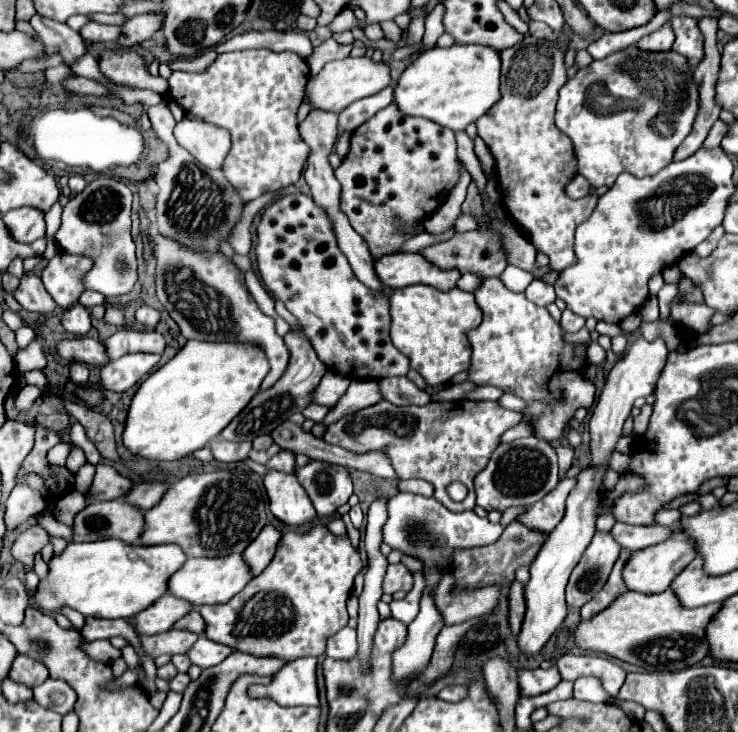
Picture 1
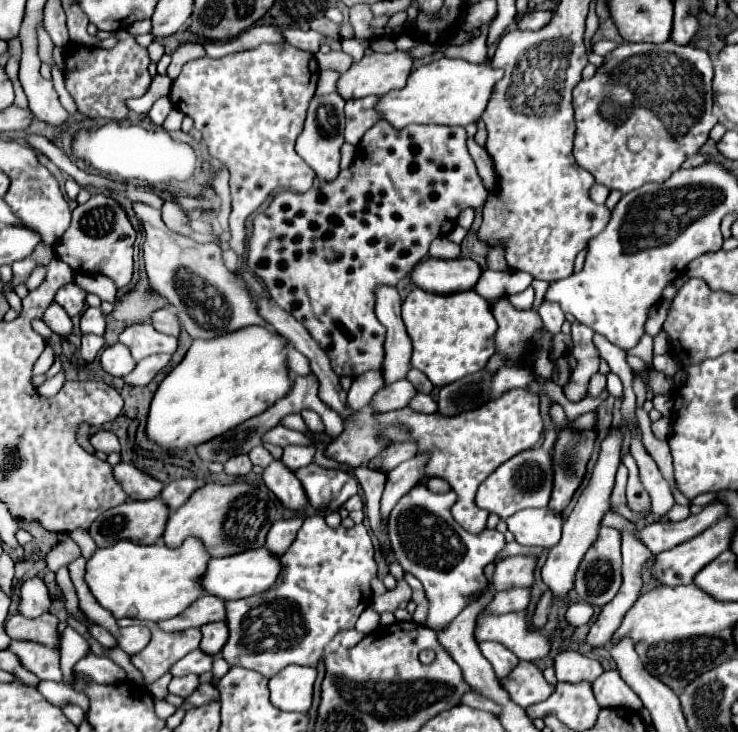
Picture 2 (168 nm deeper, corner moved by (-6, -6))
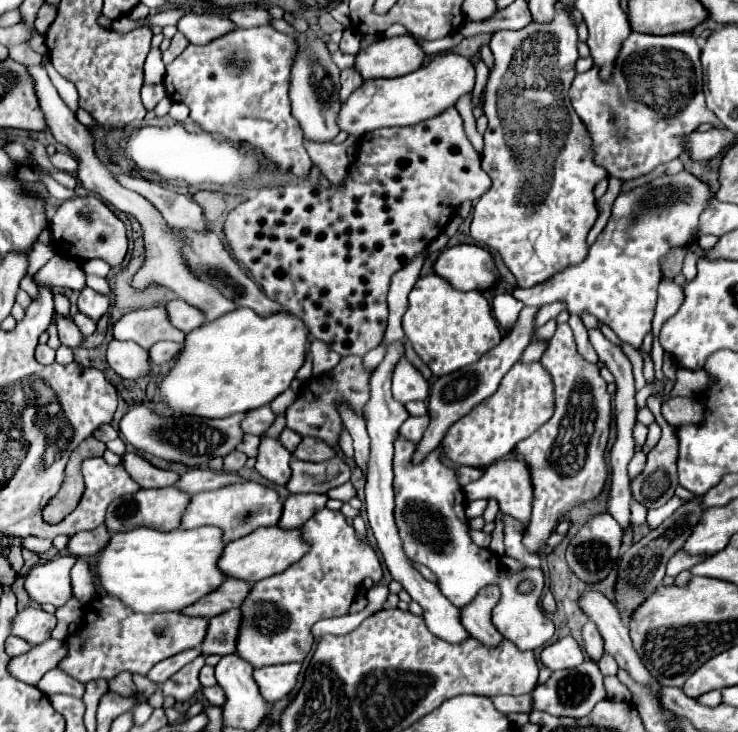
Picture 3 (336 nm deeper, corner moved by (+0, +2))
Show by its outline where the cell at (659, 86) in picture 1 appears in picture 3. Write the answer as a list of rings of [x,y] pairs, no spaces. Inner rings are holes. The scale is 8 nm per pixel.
[[[632,32],[632,34],[624,40],[624,44],[622,44],[622,48],[620,48],[620,54],[618,54],[618,58],[616,58],[616,62],[614,62],[614,68],[612,68],[612,72],[610,72],[610,78],[604,80],[604,78],[600,76],[600,68],[592,66],[588,72],[578,74],[578,76],[574,78],[572,88],[570,88],[570,100],[572,100],[572,106],[574,106],[576,114],[580,116],[580,120],[584,122],[584,126],[588,128],[588,136],[590,136],[590,140],[592,140],[592,152],[594,152],[596,164],[604,166],[606,172],[608,172],[608,176],[614,176],[614,178],[618,178],[618,180],[622,180],[622,182],[628,182],[628,180],[646,176],[646,174],[650,174],[658,164],[664,164],[664,162],[670,162],[670,160],[678,158],[678,156],[686,150],[688,136],[690,136],[692,132],[696,132],[702,122],[710,122],[710,124],[714,124],[714,126],[716,126],[716,122],[718,122],[716,116],[714,116],[714,112],[706,108],[704,90],[702,90],[700,46],[696,44],[696,38],[694,38],[692,34],[688,34],[688,32],[682,32],[682,34],[668,34],[668,36],[650,36],[650,34]]]

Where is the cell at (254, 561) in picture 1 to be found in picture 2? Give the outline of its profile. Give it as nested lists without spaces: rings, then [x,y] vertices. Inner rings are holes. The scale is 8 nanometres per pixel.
[[[294,516],[294,518],[288,518],[288,520],[278,520],[278,522],[274,522],[274,526],[272,526],[270,532],[268,532],[266,546],[268,546],[272,552],[284,554],[284,552],[290,548],[290,544],[294,542],[296,532],[300,530],[304,518],[306,518],[306,516]]]

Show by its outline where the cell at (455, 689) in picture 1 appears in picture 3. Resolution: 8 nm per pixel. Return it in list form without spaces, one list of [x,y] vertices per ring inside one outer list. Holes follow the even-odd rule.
[[[524,694],[524,696],[492,696],[490,700],[502,714],[530,712],[532,710],[532,696],[530,694]]]

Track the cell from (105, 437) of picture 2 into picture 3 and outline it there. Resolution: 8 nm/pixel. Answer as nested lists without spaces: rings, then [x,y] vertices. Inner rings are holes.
[[[102,424],[94,434],[92,434],[96,440],[100,440],[100,442],[108,442],[108,440],[114,440],[114,438],[118,438],[118,432],[110,426],[110,424]]]

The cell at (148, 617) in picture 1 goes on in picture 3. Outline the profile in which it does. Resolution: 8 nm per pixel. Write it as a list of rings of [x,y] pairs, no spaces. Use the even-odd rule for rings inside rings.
[[[224,580],[220,588],[212,590],[198,602],[186,606],[182,614],[186,616],[202,616],[202,618],[212,618],[216,614],[222,614],[230,608],[238,608],[246,594],[250,592],[250,584],[244,580]]]

